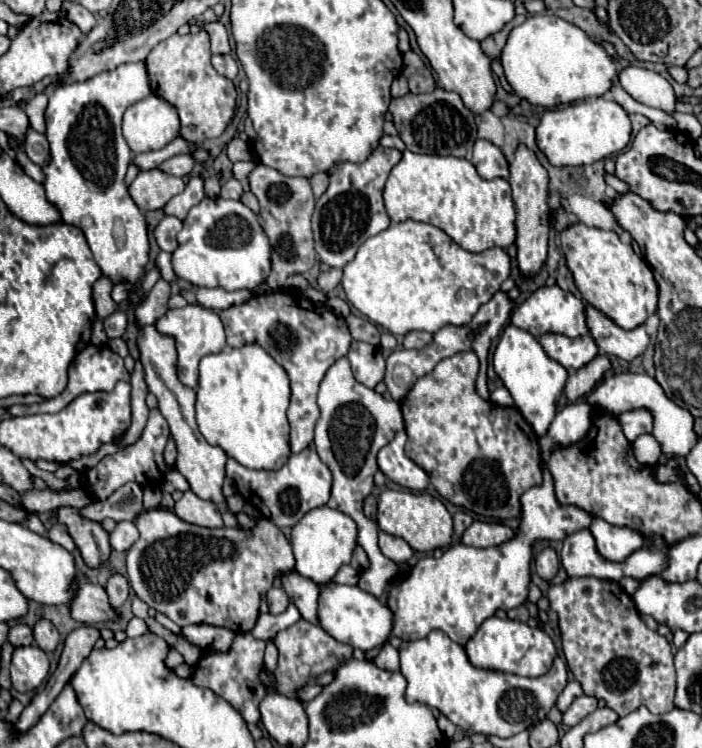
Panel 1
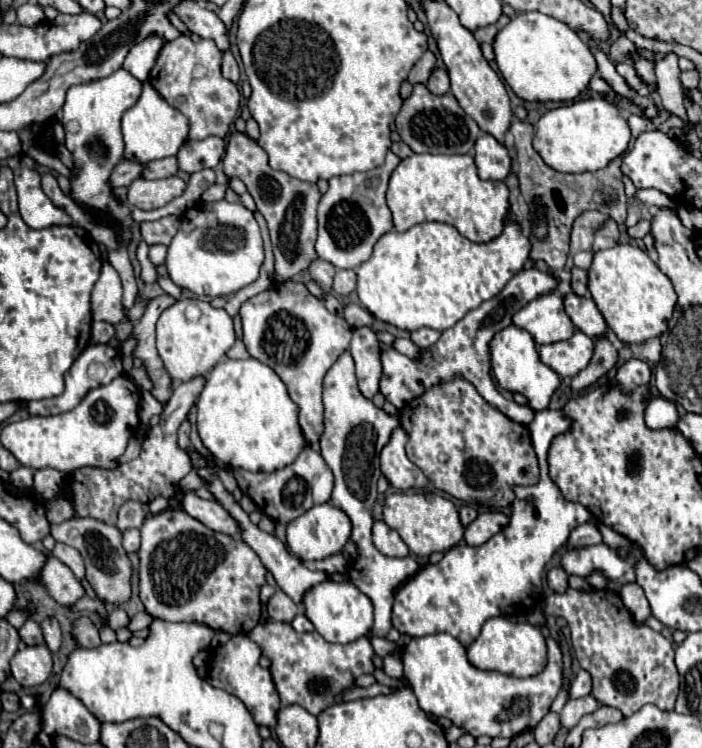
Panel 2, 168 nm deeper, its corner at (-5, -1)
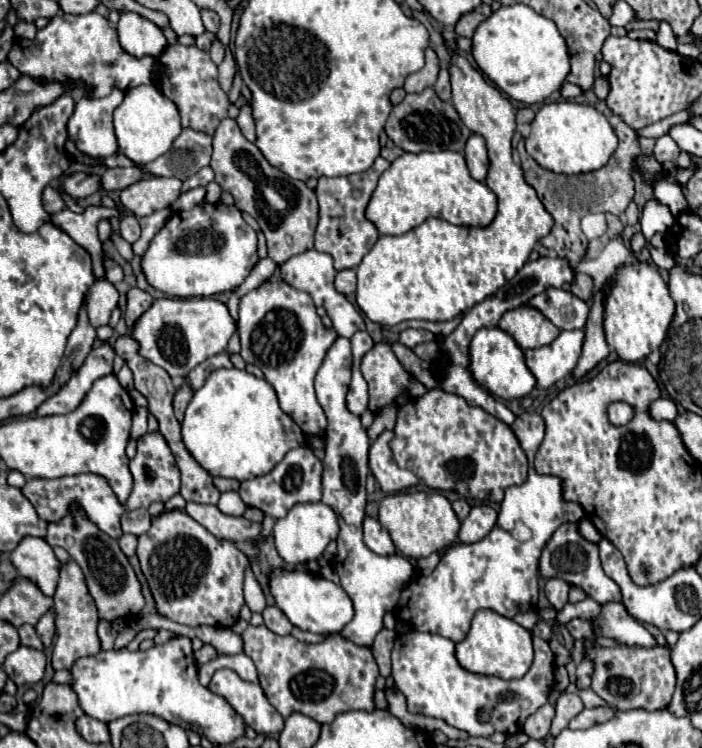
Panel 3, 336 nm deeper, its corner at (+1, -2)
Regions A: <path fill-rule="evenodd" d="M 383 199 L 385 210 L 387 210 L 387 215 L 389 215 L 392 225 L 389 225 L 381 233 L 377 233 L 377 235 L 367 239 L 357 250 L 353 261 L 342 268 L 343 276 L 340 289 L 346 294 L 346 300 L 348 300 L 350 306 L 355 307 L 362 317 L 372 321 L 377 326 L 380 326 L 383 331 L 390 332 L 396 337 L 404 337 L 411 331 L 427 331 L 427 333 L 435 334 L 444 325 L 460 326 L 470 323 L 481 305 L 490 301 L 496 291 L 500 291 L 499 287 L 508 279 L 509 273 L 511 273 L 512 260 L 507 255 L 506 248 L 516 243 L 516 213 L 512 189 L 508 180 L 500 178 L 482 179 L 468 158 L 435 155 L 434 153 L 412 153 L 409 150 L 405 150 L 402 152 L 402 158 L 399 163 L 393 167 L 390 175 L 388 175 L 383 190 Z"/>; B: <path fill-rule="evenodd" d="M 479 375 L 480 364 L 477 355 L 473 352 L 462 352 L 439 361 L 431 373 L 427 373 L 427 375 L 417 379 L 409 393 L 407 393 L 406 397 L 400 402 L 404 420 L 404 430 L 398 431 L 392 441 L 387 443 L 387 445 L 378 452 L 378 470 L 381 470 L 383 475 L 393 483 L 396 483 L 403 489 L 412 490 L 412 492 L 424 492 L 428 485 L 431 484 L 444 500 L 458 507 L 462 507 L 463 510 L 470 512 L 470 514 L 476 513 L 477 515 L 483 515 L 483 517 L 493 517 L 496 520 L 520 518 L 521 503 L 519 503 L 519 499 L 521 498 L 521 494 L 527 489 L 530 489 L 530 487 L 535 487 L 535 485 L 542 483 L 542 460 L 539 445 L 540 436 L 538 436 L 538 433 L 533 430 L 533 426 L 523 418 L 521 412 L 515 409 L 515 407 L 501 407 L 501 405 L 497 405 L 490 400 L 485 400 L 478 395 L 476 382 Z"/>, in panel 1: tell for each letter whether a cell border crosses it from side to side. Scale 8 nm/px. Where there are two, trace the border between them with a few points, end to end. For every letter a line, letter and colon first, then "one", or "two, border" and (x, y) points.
A: two, border (392, 222), (411, 219), (434, 224), (458, 244), (473, 252), (492, 246), (505, 248)
B: two, border (405, 429), (407, 438), (403, 450), (424, 471), (430, 483)

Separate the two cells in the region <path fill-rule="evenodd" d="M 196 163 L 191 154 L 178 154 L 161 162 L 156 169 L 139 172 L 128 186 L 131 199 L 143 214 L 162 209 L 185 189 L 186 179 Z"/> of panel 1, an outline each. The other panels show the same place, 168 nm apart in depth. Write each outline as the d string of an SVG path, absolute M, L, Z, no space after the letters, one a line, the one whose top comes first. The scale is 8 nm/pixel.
M178 154L161 162L158 169L168 175L187 179L193 172L193 166L196 163L191 154Z
M156 168L139 172L129 184L128 192L135 205L145 214L162 209L172 197L182 193L185 187L186 179L168 175Z

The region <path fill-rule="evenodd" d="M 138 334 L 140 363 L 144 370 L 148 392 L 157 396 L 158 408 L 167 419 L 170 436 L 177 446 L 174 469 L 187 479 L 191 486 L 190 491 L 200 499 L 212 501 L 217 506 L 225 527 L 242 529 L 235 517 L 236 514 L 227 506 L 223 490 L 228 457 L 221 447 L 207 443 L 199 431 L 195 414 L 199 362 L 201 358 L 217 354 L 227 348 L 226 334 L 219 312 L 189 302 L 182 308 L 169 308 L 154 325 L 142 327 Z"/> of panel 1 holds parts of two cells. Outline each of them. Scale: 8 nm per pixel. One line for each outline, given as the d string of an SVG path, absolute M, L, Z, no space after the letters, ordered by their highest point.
M189 302L182 308L168 309L154 323L158 333L171 337L177 352L177 378L182 385L196 390L199 379L199 362L207 355L217 354L227 348L226 334L218 311Z
M154 325L142 327L138 334L140 363L142 363L144 370L148 392L157 396L158 408L163 417L167 419L170 436L173 437L177 446L174 469L187 479L191 486L190 491L193 491L200 499L212 501L217 506L225 527L242 529L237 517L235 517L236 514L232 513L227 506L226 495L224 495L223 490L228 457L221 447L209 445L199 431L195 414L196 390L182 385L177 378L177 352L173 339L168 335L158 333Z

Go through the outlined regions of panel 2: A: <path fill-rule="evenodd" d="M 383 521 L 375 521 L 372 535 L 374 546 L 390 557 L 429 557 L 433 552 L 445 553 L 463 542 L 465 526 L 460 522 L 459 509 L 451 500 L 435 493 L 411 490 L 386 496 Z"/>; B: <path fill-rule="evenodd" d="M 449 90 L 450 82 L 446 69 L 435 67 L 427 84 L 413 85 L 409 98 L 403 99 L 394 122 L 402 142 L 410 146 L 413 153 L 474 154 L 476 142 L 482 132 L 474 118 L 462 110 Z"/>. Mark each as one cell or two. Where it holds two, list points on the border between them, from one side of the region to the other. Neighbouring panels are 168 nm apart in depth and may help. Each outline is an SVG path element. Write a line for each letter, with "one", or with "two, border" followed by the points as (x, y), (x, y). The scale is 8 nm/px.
A: two, border (382, 521), (397, 533), (411, 554)
B: two, border (425, 84), (425, 87), (436, 95), (449, 91)

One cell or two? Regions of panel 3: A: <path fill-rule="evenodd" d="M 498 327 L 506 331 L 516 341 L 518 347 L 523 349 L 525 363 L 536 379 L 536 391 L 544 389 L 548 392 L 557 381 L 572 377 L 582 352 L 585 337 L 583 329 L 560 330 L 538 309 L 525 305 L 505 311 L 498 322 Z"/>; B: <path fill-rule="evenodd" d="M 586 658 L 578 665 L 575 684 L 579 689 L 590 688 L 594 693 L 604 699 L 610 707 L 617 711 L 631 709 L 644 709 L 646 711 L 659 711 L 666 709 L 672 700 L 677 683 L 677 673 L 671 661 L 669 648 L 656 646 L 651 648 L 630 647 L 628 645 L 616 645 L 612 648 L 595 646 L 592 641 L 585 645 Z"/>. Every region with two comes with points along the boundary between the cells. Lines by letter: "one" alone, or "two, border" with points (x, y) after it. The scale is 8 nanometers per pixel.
A: two, border (560, 330), (549, 343), (523, 350)
B: two, border (586, 658), (592, 662), (593, 667), (590, 677), (591, 686)

